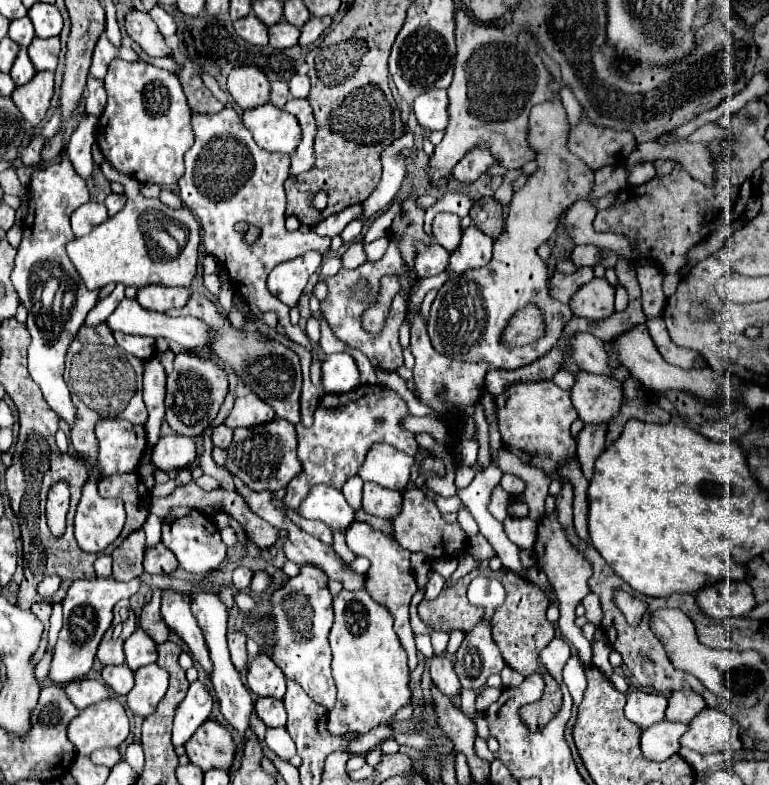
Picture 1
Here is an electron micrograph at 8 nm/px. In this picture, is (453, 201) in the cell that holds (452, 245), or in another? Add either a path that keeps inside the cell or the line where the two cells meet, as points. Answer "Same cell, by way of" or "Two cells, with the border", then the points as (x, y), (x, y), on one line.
Two cells, with the border (437, 245), (432, 229), (435, 216), (440, 213), (451, 213), (461, 218)

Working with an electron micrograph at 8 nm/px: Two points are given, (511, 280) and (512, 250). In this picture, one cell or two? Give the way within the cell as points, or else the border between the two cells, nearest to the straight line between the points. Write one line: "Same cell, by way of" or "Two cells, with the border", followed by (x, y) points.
Same cell, by way of (512, 280)

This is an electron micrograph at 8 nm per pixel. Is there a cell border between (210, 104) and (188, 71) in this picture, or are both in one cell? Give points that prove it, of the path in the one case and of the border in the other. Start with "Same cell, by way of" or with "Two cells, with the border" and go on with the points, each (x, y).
Same cell, by way of (188, 88)

